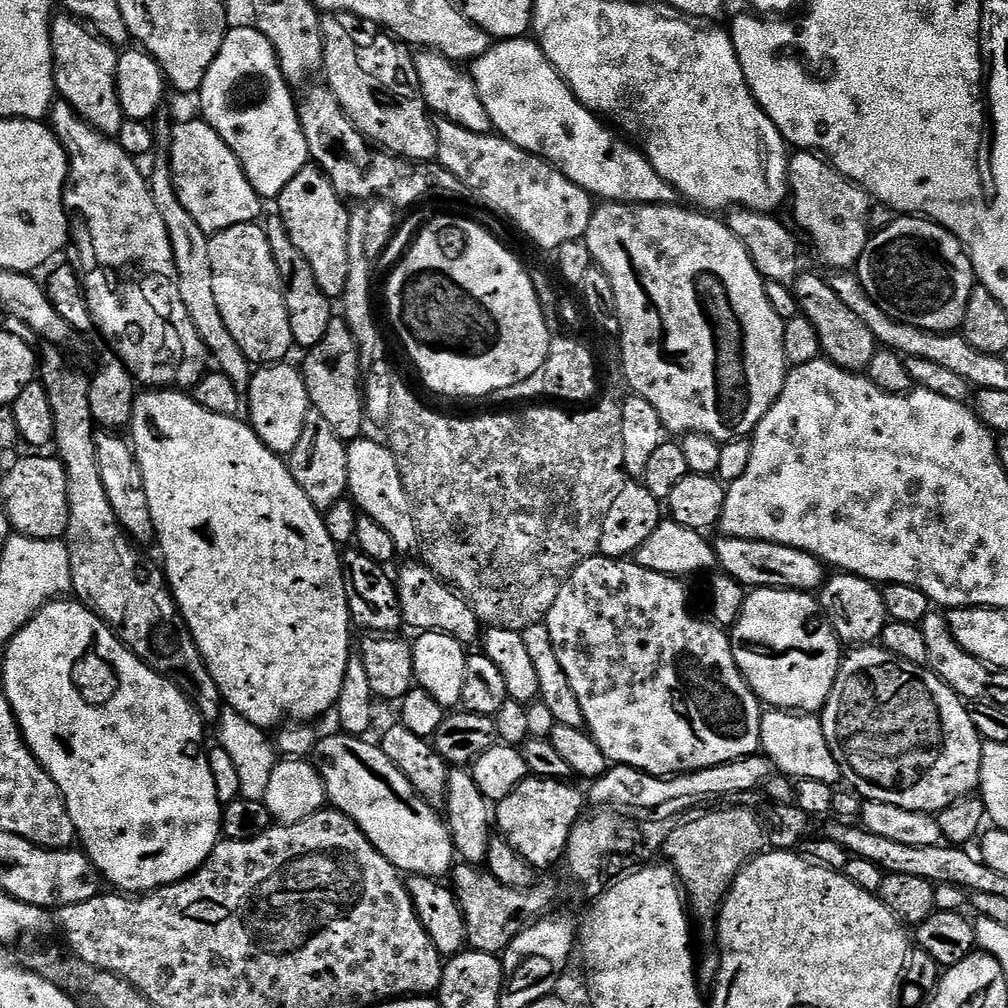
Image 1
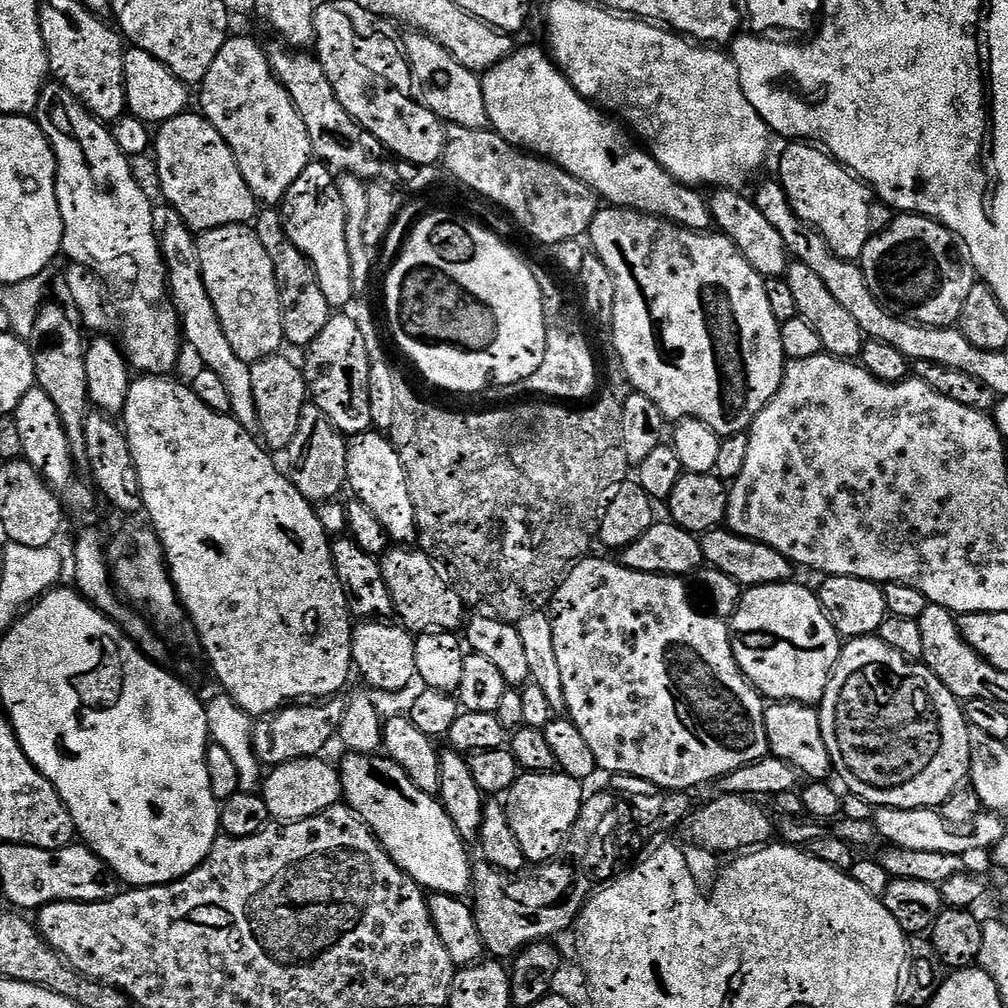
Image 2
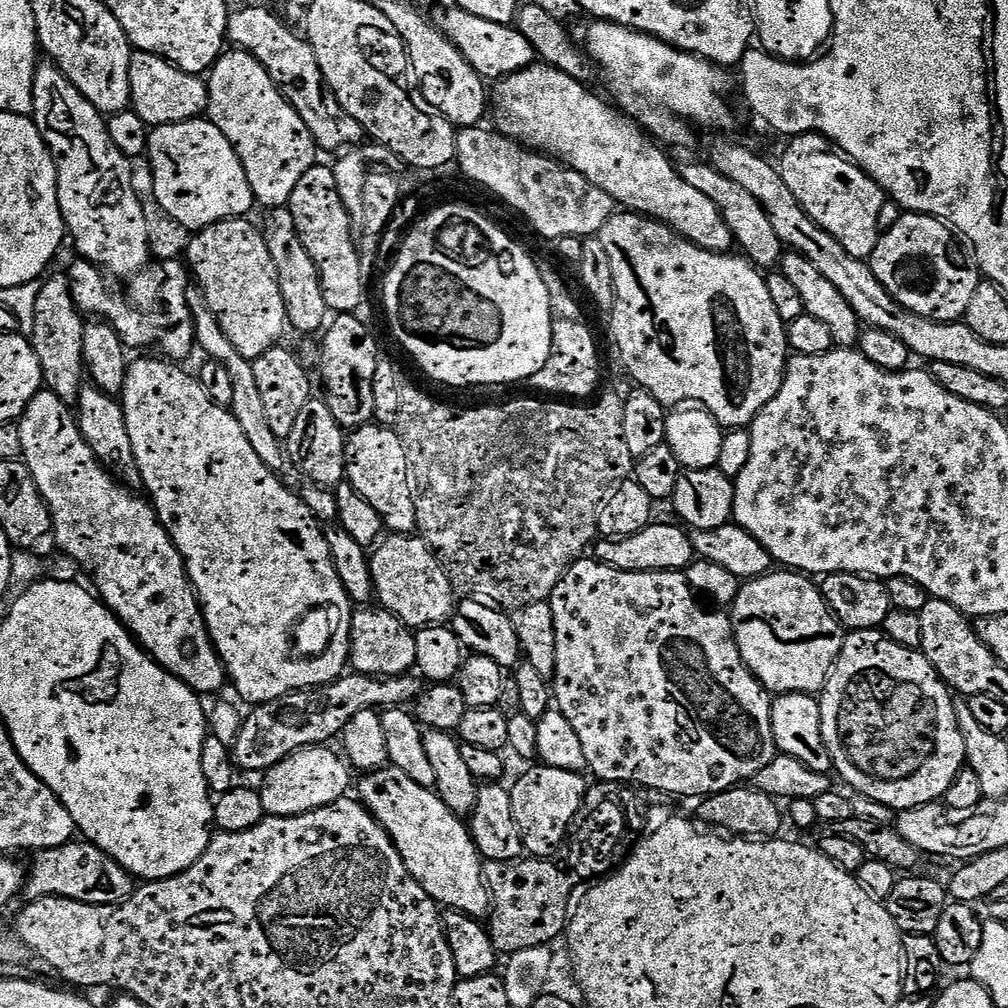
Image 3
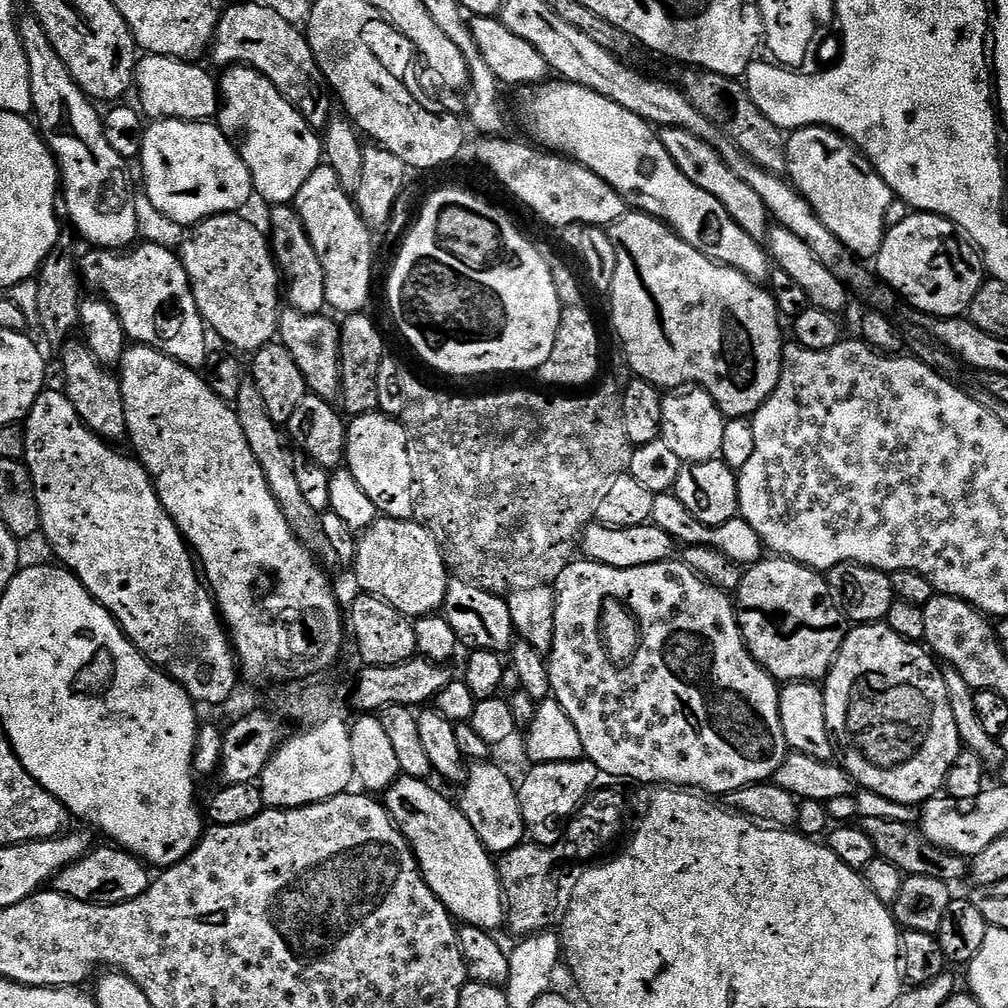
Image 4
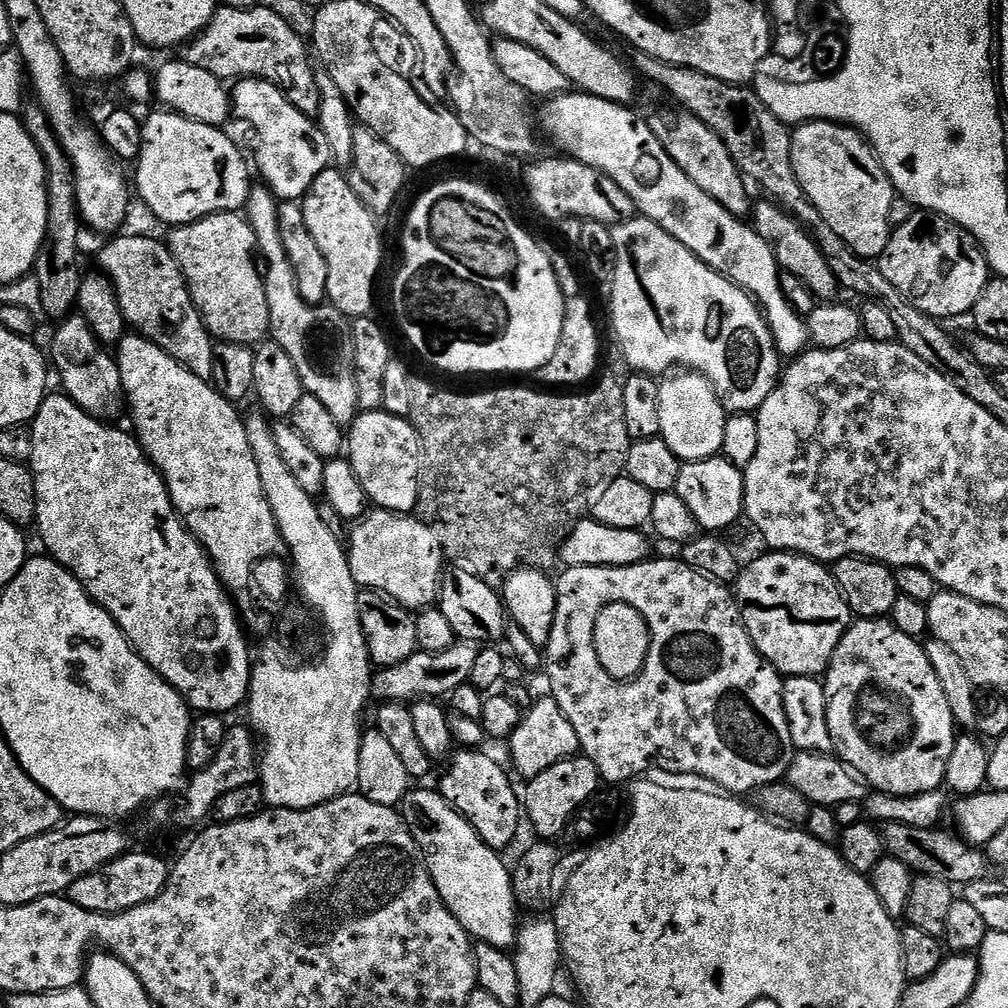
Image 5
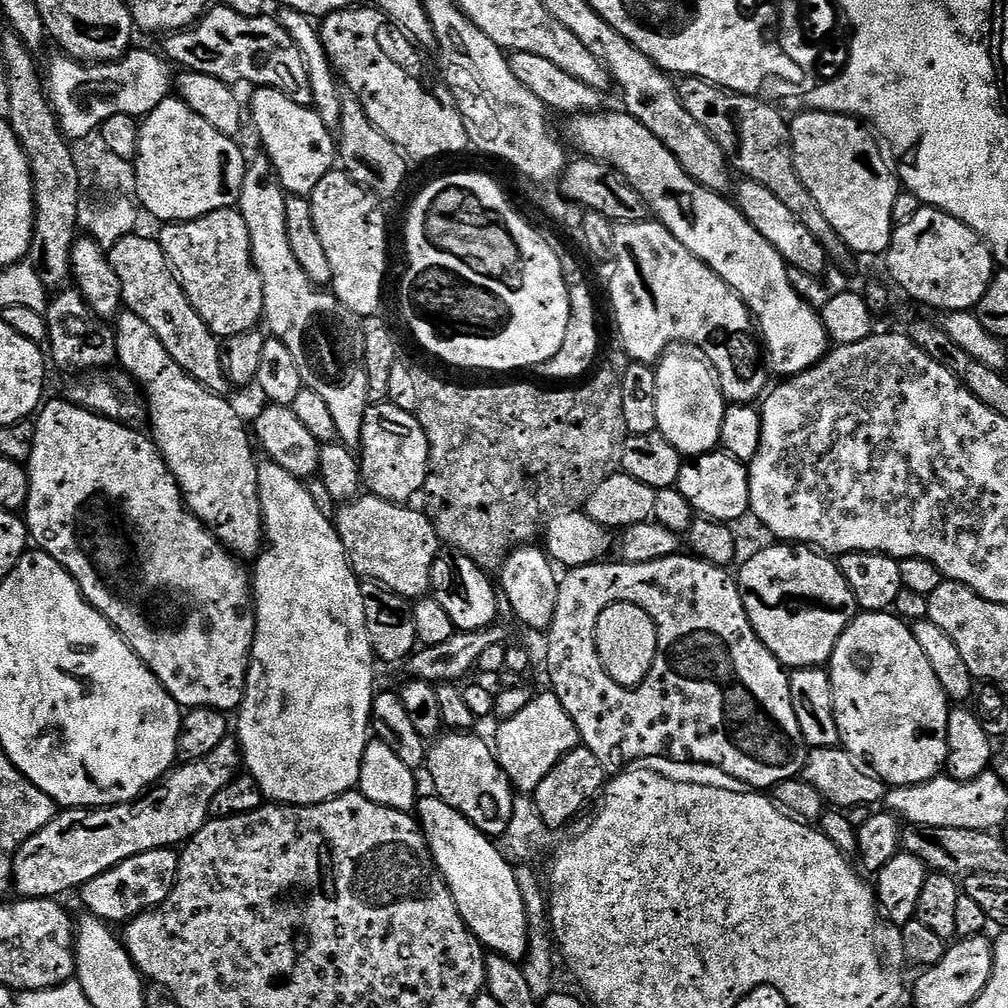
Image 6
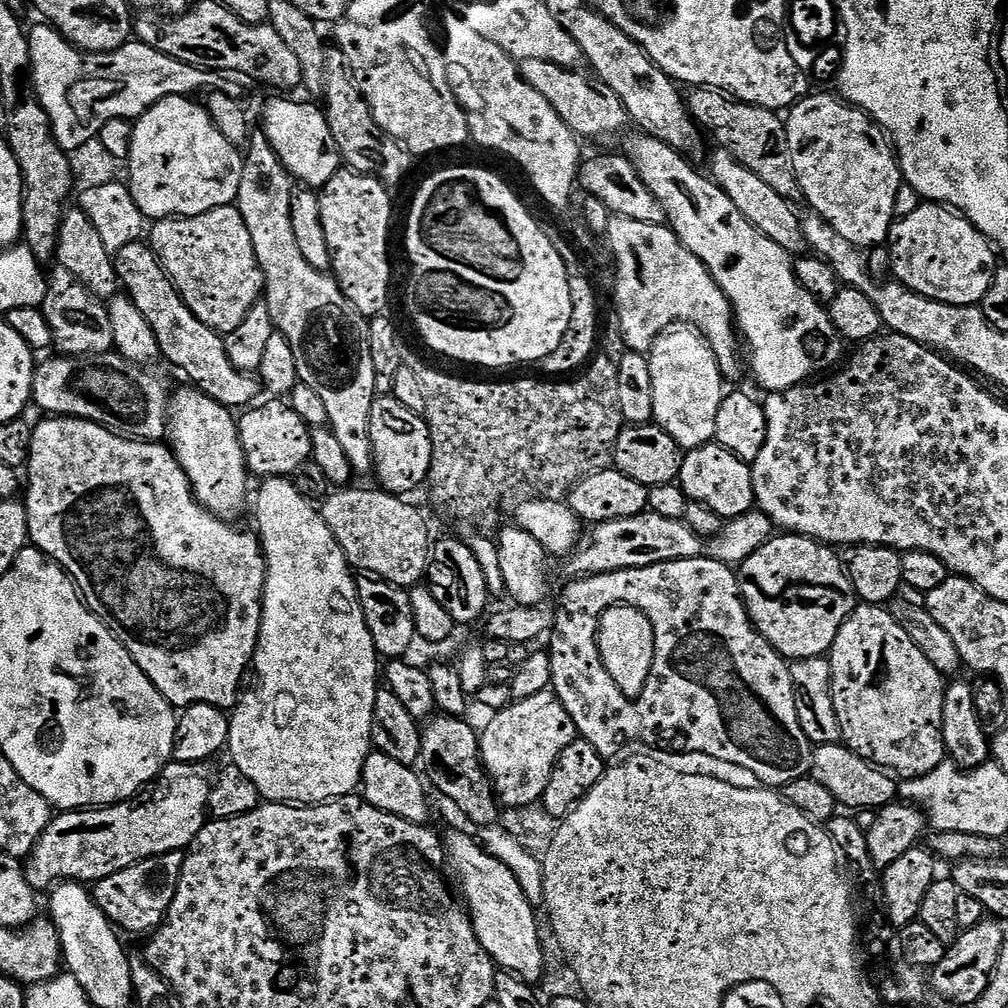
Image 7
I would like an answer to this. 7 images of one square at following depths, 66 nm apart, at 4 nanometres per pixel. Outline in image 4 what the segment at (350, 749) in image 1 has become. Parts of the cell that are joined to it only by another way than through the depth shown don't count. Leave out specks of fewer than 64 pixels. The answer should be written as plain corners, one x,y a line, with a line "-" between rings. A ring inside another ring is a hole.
401,775
383,793
382,803
412,847
430,890
434,890
452,917
460,924
496,930
505,923
506,913
504,889
500,887
493,857
484,849
478,834
474,834
474,826
470,826
459,807
430,785
428,780

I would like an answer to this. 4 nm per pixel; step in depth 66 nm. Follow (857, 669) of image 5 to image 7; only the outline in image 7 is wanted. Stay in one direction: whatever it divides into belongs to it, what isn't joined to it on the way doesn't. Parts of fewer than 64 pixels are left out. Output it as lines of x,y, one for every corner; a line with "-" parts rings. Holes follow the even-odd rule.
861,603
846,618
846,622
838,630
838,638
834,638
832,651
830,653
832,666
832,697
834,698
834,710
838,714
838,726
840,727
840,740
852,751
864,760
870,760
878,768
883,768
889,773
900,778
911,778
930,774
935,767
946,759
944,750
944,739
942,738
942,702
944,701
944,689
946,687
945,677
926,659
926,654
910,642
910,634
894,622
891,611
887,607
874,604

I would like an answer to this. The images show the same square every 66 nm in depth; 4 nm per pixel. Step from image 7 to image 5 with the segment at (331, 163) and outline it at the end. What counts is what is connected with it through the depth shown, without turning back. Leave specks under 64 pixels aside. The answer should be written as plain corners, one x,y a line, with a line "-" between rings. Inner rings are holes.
241,78
235,81
230,95
235,119
245,120
256,131
256,164
260,167
261,178
264,179
261,181
272,191
277,201
299,201
310,190
314,178
326,171
332,160
330,146
326,146
326,134
322,134
319,123
313,117
302,114
302,110
292,105
283,92
269,80

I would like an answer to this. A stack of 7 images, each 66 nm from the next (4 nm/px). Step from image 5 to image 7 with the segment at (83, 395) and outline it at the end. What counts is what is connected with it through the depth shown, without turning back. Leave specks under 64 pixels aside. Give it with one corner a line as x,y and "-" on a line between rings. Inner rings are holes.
57,267
55,271
53,276
47,277
48,293
42,305
46,322
50,322
55,351
66,356
97,356
100,352
113,351
114,330
110,326
107,303
94,295
70,270

